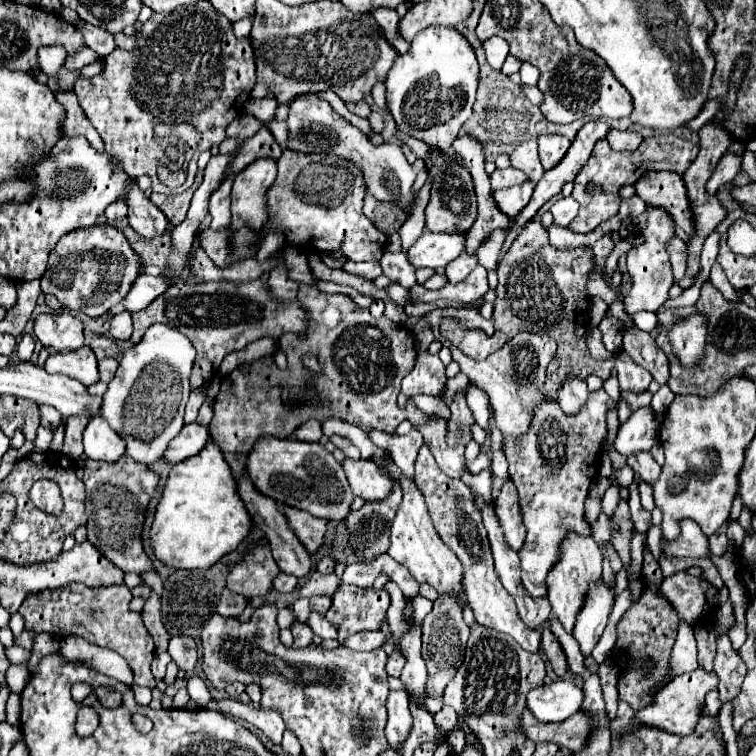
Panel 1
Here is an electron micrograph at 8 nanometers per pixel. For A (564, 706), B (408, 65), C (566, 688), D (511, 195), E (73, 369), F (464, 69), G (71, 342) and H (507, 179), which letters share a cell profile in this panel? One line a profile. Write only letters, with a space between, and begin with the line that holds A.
A C
B F
D
E
G
H

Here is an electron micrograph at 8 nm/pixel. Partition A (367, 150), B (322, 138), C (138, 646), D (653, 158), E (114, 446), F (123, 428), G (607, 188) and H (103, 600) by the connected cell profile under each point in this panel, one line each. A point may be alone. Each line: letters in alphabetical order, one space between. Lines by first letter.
A B
C H
D G
E
F

